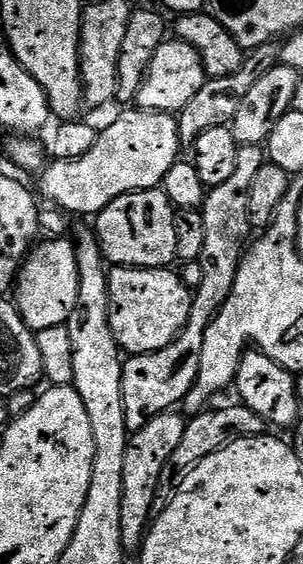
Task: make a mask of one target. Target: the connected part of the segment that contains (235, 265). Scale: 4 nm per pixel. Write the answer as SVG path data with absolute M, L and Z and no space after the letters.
M262 145L239 147L239 159L235 171L223 186L208 189L205 203L200 209L203 214L203 227L207 235L203 242L200 261L203 266L203 283L192 293L193 309L185 329L169 345L158 352L148 352L142 356L129 356L121 370L123 382L123 410L127 414L130 433L138 432L151 418L176 409L191 390L199 374L203 354L203 334L217 315L217 311L227 302L239 274L241 257L247 251L251 240L249 211L247 202L251 194L251 182L255 174L267 162L267 152Z

